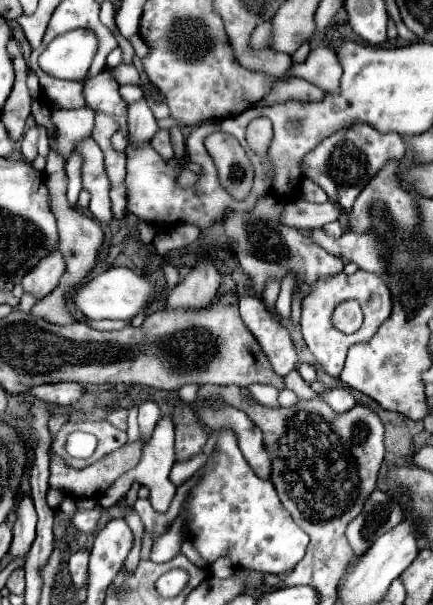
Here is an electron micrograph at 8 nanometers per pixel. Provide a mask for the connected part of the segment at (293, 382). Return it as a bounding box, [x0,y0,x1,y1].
[283,370,317,398]

